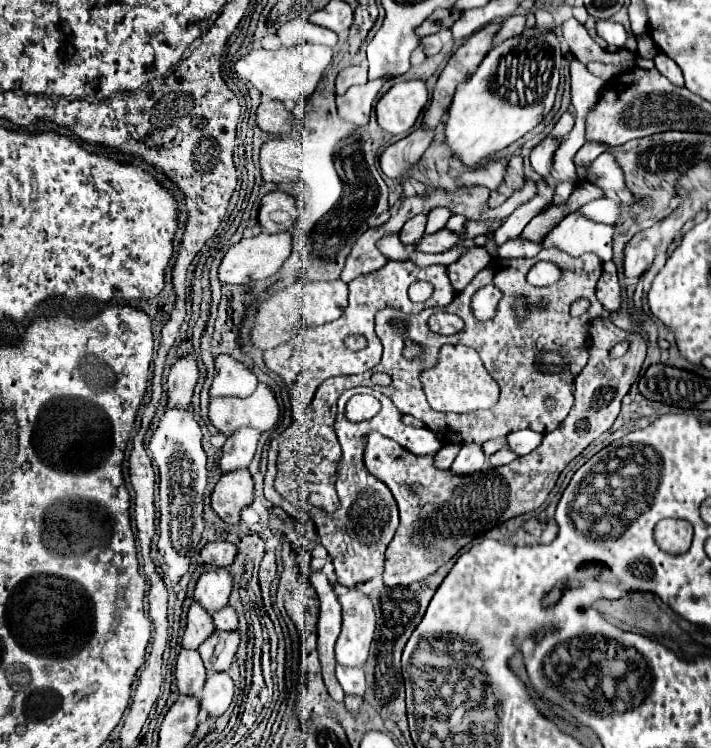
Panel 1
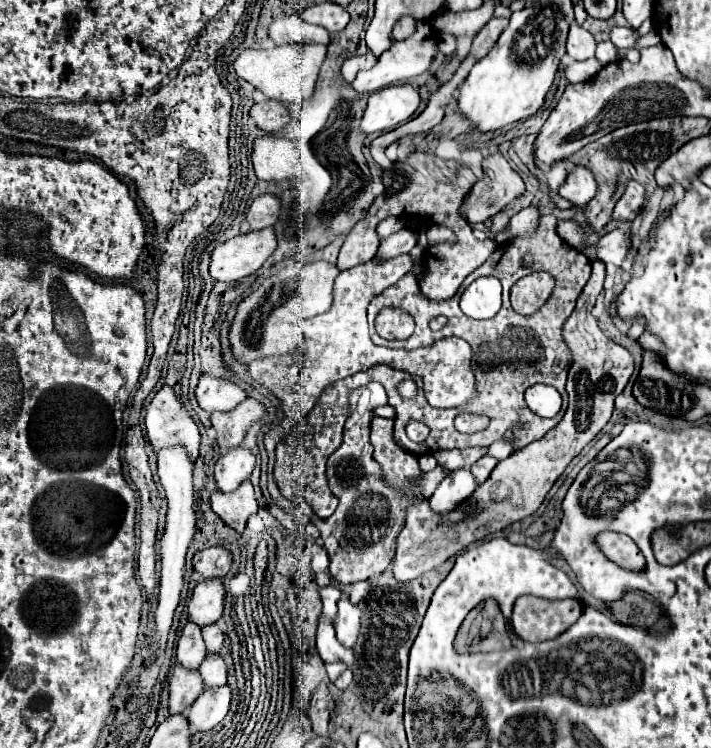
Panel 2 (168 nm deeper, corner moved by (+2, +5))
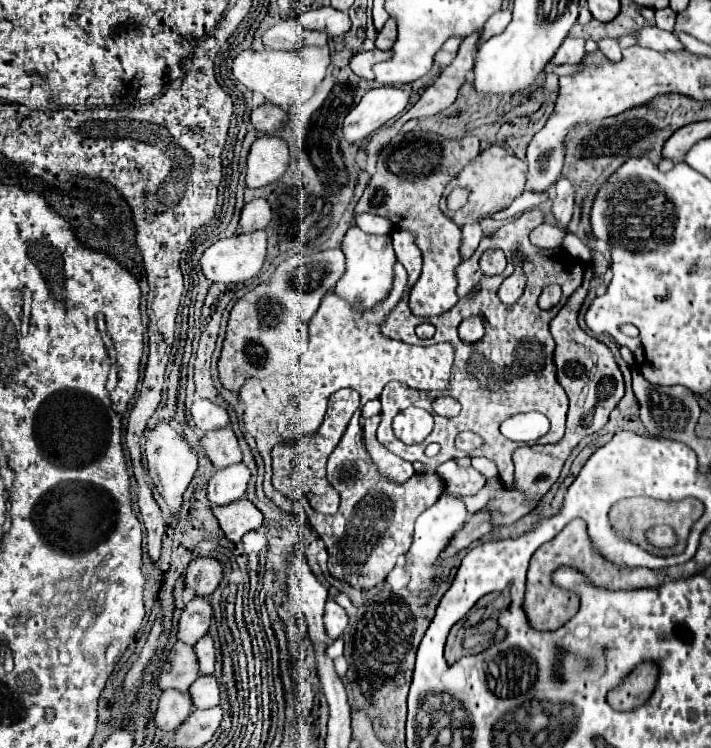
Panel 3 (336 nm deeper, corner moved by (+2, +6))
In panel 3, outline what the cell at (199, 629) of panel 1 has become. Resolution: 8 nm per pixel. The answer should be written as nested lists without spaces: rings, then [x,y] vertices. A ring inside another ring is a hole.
[[[175,642],[169,652],[169,672],[161,672],[157,684],[161,690],[173,688],[179,692],[187,692],[197,676],[197,658],[193,658],[193,646]]]

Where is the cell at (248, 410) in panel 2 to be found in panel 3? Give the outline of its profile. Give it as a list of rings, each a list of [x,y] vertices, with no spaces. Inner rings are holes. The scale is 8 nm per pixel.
[[[225,426],[225,430],[213,434],[205,434],[201,438],[201,450],[205,452],[207,460],[213,464],[215,470],[241,462],[241,450],[231,426]]]

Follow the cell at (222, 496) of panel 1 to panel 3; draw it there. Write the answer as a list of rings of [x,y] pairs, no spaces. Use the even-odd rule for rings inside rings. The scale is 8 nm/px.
[[[247,498],[231,502],[229,506],[215,506],[213,514],[215,514],[225,538],[231,542],[239,542],[243,538],[243,534],[257,530],[263,524],[263,514]]]

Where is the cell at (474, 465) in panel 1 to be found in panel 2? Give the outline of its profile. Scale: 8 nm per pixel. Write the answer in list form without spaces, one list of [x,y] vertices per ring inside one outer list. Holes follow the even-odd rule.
[[[469,467],[451,471],[437,487],[437,491],[431,495],[431,505],[435,511],[451,511],[457,503],[465,501],[475,491],[475,477],[469,471]]]

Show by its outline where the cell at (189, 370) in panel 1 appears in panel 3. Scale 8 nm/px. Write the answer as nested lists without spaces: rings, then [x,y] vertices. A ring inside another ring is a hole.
[[[161,422],[147,438],[147,470],[149,476],[153,480],[153,486],[159,490],[159,494],[163,496],[173,522],[179,520],[179,510],[181,510],[181,502],[183,502],[183,492],[187,490],[195,470],[197,470],[197,454],[193,452],[193,448],[187,444],[187,440],[183,436],[179,436],[177,428]]]

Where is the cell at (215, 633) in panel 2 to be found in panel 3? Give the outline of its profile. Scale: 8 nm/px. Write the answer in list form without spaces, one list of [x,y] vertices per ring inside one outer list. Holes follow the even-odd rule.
[[[203,636],[201,642],[197,642],[195,654],[197,654],[197,662],[199,662],[199,674],[213,674],[215,668],[215,648],[213,648],[213,640],[211,636]]]

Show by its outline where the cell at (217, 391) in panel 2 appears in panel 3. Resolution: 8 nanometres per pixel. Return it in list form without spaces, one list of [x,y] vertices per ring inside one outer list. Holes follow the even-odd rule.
[[[195,400],[191,406],[191,418],[203,434],[221,430],[229,424],[229,414],[209,400]]]

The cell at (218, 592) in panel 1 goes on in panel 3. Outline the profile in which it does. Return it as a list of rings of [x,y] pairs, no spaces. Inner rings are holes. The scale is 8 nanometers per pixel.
[[[193,598],[185,610],[181,612],[179,624],[177,624],[177,640],[195,646],[197,640],[201,640],[211,624],[211,604],[207,598]]]

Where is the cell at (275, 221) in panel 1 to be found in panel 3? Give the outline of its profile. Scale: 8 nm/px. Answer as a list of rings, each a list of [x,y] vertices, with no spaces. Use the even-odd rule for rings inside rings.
[[[255,198],[251,202],[247,202],[241,210],[241,232],[255,232],[255,230],[263,230],[271,220],[271,208],[265,200]]]

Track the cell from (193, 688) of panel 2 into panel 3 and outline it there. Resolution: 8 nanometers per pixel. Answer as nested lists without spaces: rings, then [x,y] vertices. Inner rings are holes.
[[[165,690],[159,698],[155,712],[151,712],[151,720],[159,730],[173,732],[187,720],[191,712],[193,704],[189,702],[189,694],[177,694],[177,690]]]

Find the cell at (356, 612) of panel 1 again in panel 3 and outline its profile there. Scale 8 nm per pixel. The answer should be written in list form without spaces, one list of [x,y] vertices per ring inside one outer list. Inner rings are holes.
[[[327,600],[325,604],[325,614],[323,614],[323,622],[325,622],[325,632],[331,640],[339,638],[347,626],[347,614],[345,610],[335,602],[335,600]]]

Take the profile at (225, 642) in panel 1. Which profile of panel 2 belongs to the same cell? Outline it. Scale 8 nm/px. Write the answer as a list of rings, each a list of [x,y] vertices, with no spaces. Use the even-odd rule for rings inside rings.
[[[207,653],[199,671],[207,687],[217,687],[227,683],[227,665],[219,653]]]

